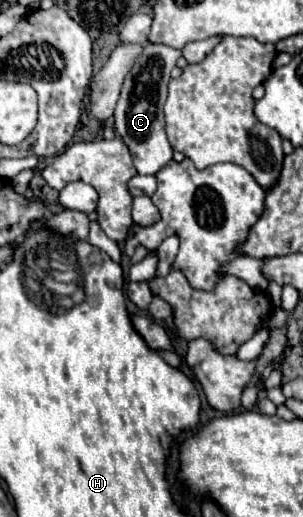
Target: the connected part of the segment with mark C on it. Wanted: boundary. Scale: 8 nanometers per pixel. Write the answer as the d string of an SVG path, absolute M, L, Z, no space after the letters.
M145 44L143 54L139 54L133 62L133 68L125 76L121 96L115 108L115 132L131 150L135 168L139 174L157 174L173 158L173 148L165 134L163 120L163 104L167 100L167 84L171 80L171 70L175 68L179 50L163 46L163 44Z

